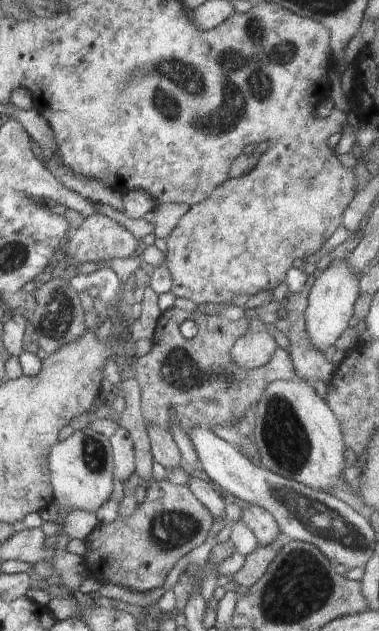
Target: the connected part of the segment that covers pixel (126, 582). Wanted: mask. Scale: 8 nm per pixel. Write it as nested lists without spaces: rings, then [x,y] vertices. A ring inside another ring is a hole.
[[[166,478],[152,480],[146,488],[144,501],[137,504],[133,514],[120,515],[108,524],[98,524],[88,535],[88,550],[83,556],[87,576],[134,592],[148,592],[162,587],[178,560],[205,543],[215,520],[188,485],[172,484]]]

